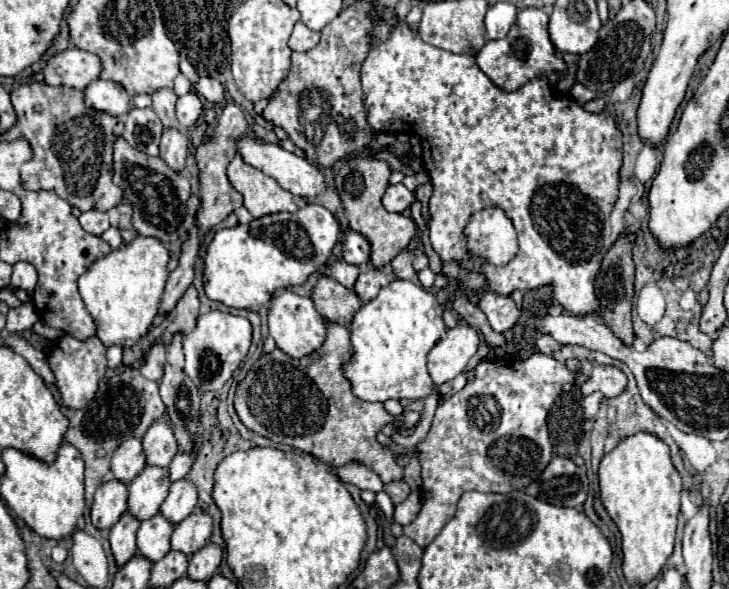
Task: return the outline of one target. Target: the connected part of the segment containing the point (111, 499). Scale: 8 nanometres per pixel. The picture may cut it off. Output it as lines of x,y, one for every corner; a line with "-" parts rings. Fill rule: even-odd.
117,479
101,485
95,491
91,505
91,523
99,529
111,529
127,511
127,487

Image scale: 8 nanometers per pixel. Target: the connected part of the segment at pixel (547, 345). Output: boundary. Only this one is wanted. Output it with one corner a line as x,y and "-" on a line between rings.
541,335
535,345
537,345
537,349
539,349
541,353
545,353
545,355
551,355
551,353
555,353
555,351
561,349
561,345
559,345
553,337
549,337
549,335

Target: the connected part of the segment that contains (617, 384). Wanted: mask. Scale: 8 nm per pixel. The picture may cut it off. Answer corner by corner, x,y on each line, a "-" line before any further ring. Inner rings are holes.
593,367
589,379
581,383
581,393
591,395
599,391
603,397
617,397
619,393
625,391
627,379
625,373
615,369
615,367

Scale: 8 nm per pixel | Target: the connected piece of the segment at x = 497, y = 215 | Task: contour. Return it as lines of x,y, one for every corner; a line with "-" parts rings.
485,207
473,213
469,225
465,227
465,237
469,255
481,257
491,265
507,265
517,253
517,231
513,229
513,223
509,221
509,217
501,207

